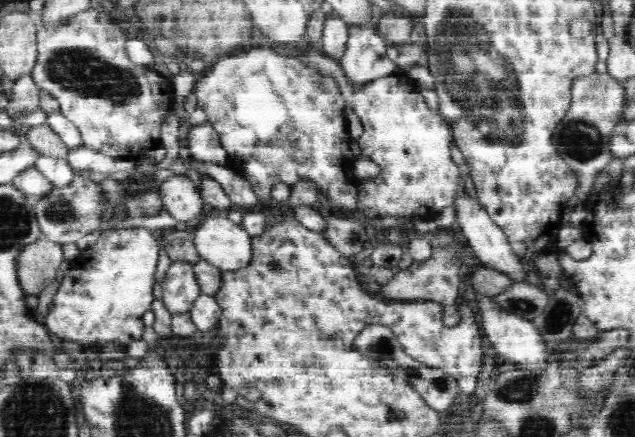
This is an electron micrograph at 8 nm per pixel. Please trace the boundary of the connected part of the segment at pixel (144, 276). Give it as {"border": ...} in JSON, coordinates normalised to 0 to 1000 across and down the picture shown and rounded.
{"border":[[[224,517],[202,524],[176,519],[164,529],[151,556],[128,572],[124,584],[109,600],[107,625],[101,629],[83,680],[85,700],[77,707],[71,746],[88,767],[88,773],[126,789],[161,789],[161,785],[202,789],[222,776],[227,762],[224,721],[236,712],[244,686],[241,654],[246,648],[246,609],[254,563],[254,549]]]}

